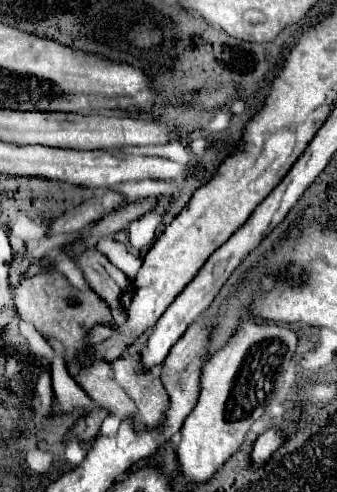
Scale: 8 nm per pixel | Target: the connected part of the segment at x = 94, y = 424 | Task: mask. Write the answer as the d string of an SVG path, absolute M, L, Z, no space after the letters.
M96 408L96 410L92 410L88 416L86 416L86 430L80 434L80 436L76 436L78 440L90 440L92 436L96 436L96 432L100 430L100 424L102 424L102 420L108 416L108 412L106 410L102 410L102 408Z

